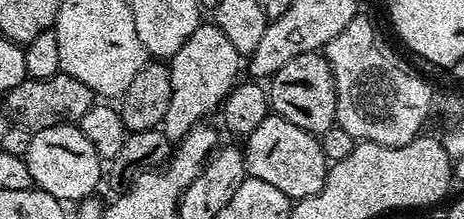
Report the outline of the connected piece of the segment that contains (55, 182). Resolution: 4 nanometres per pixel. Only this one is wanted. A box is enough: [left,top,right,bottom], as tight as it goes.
[22,123,102,201]

